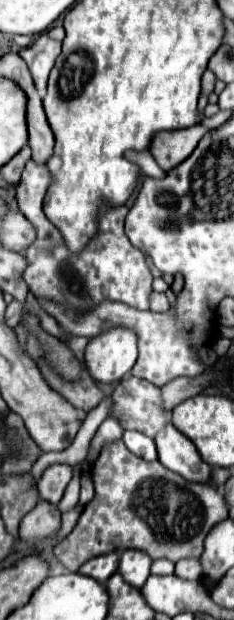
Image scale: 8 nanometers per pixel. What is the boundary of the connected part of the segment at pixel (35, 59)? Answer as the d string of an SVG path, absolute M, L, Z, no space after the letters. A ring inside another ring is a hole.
M40 34L32 46L20 50L20 56L30 66L30 72L32 72L32 78L36 82L40 96L46 94L46 80L60 54L60 46L62 46L62 42L52 40L48 34Z

